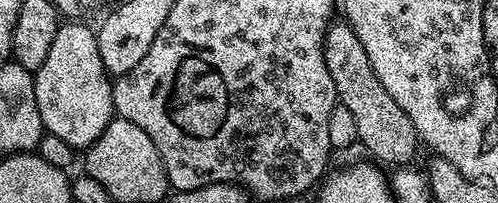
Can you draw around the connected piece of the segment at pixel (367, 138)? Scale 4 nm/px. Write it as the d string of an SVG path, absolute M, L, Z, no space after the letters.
M334 22L325 33L325 60L327 70L331 73L331 81L335 81L337 102L347 114L353 118L353 127L361 138L361 143L381 163L390 163L390 168L404 168L412 164L417 155L419 140L415 133L415 125L411 125L411 117L399 109L398 103L392 99L391 93L383 89L383 81L375 77L375 69L371 69L371 61L367 61L367 53L359 42L359 37L349 28L348 22Z

